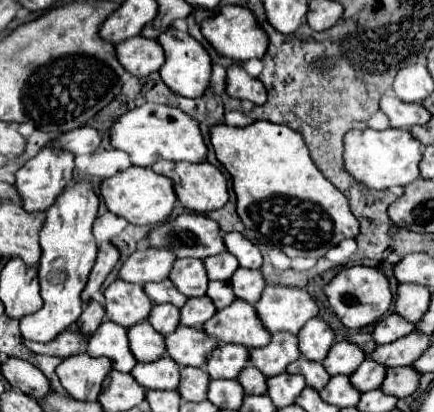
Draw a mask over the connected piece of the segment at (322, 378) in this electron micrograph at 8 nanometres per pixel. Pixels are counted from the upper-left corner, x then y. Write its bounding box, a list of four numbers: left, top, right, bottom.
[286,357,330,391]

